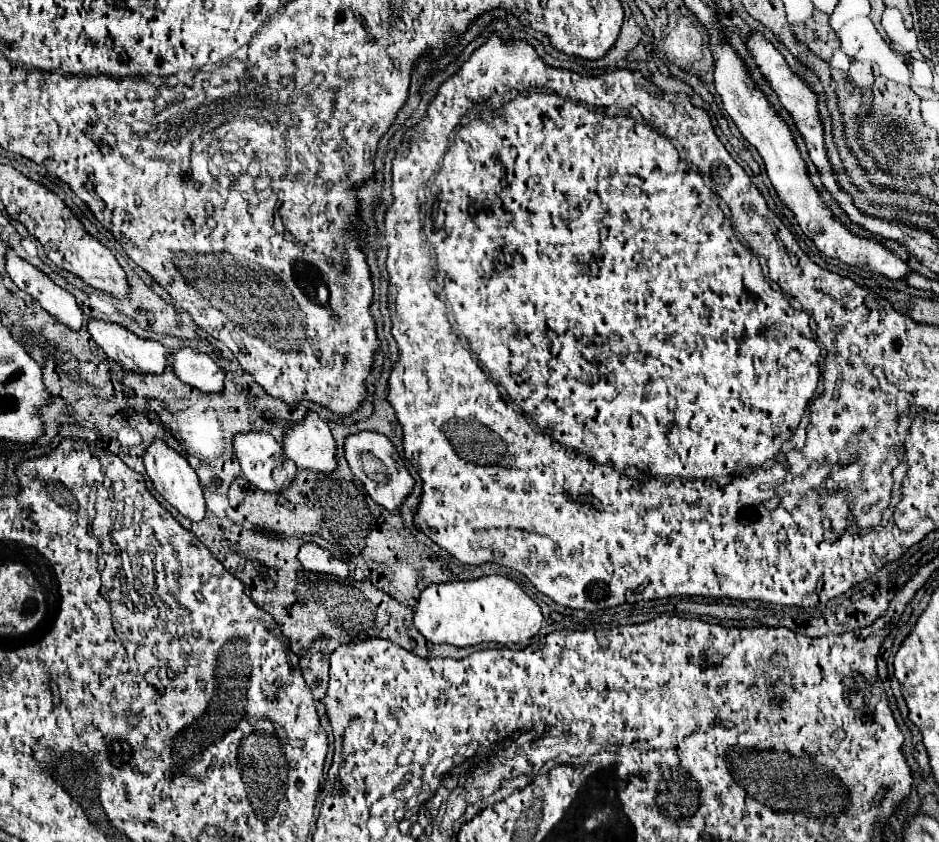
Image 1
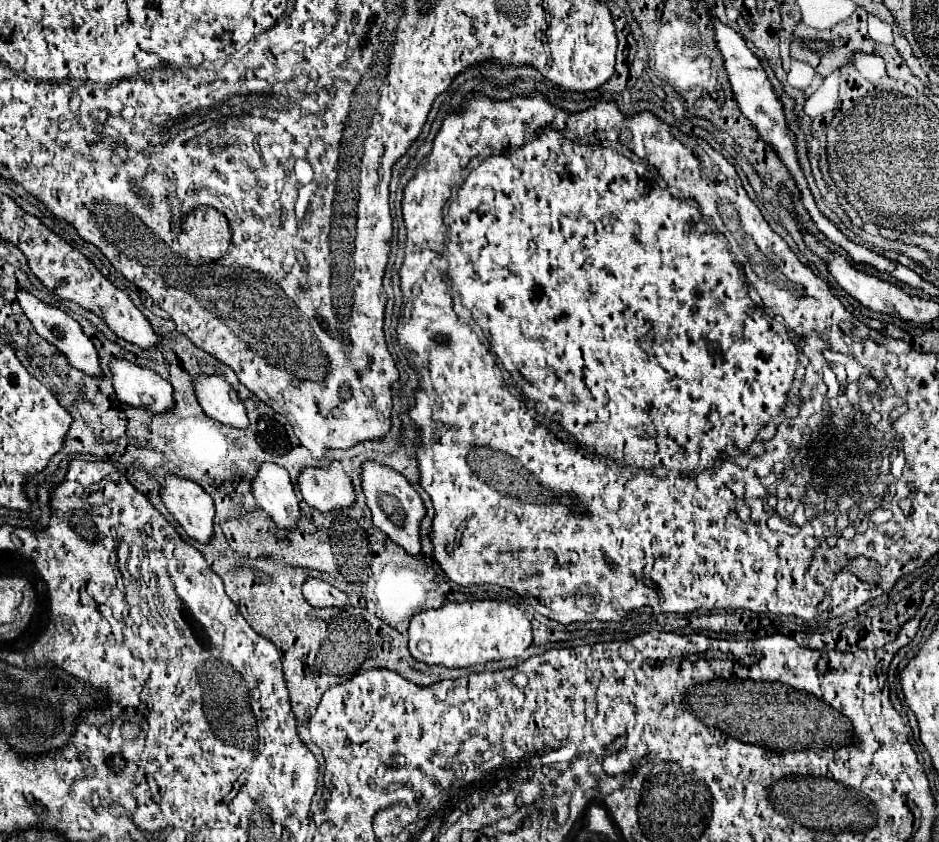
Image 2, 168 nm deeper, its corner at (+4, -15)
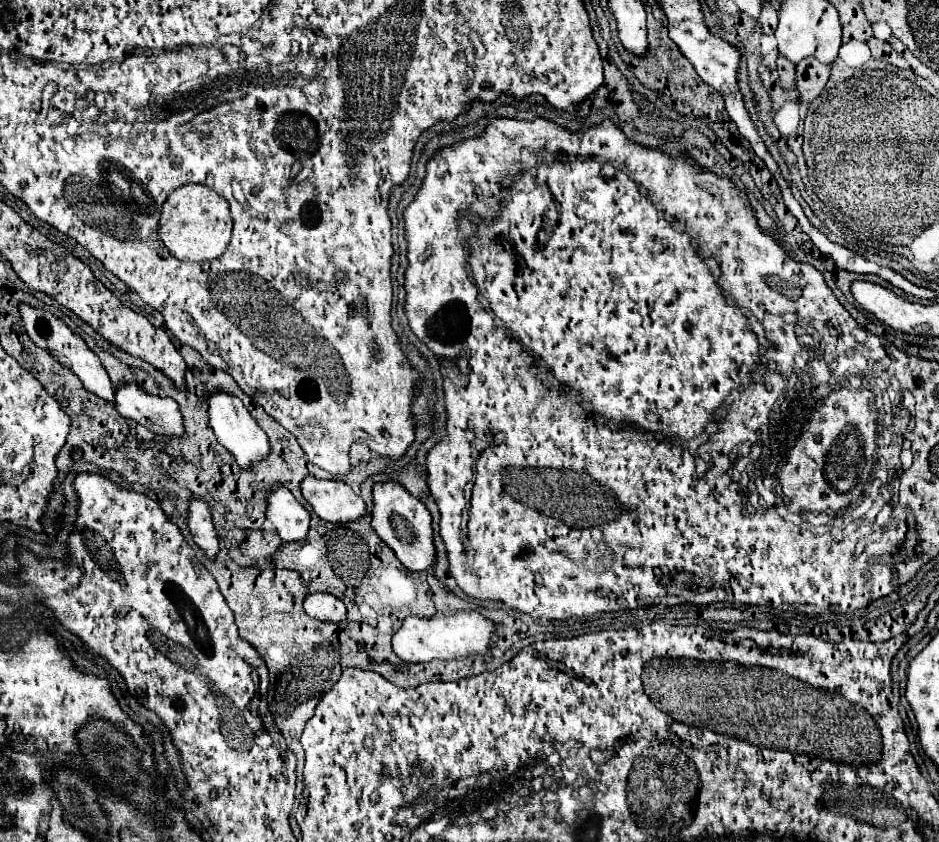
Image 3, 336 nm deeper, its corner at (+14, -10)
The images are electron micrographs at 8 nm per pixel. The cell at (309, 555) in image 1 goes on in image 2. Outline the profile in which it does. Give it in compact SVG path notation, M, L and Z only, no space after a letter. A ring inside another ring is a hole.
M316 578L306 580L306 584L302 586L302 592L306 602L314 608L346 608L348 606L348 596L344 592Z

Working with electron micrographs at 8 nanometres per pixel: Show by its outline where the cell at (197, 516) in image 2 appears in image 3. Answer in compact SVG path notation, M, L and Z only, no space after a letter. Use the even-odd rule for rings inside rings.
M192 497L188 505L188 529L194 543L208 555L214 557L218 551L218 535L212 523L208 505L202 499Z

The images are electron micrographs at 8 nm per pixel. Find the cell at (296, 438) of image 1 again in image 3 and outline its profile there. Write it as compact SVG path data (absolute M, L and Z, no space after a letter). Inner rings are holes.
M308 477L304 483L300 483L300 491L312 511L322 521L330 523L354 521L364 513L366 507L362 497L356 495L348 483L336 479Z

